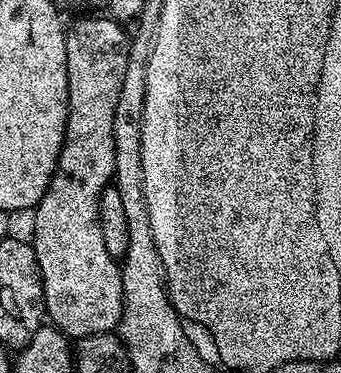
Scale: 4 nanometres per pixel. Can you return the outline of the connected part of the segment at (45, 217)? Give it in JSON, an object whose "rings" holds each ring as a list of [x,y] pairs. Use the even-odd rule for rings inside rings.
{"rings":[[[79,16],[65,30],[65,60],[69,76],[67,131],[59,153],[59,163],[51,177],[45,196],[33,211],[35,238],[33,245],[43,281],[43,309],[50,325],[56,326],[68,339],[78,340],[94,334],[109,334],[118,327],[123,315],[123,275],[120,263],[105,249],[99,223],[99,205],[105,188],[115,176],[113,116],[117,116],[117,100],[125,80],[125,64],[129,64],[129,34],[110,16]]]}

